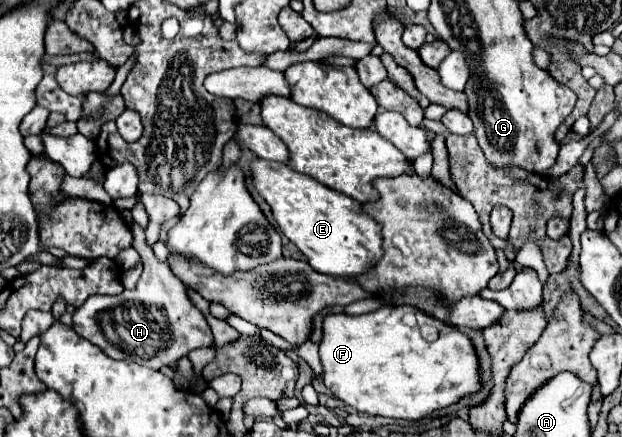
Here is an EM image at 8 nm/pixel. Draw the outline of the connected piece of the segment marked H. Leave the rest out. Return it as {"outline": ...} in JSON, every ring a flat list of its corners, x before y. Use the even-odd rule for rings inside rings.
{"outline":[[132,225,132,247,140,253,144,271,132,291,122,291,120,295,92,297,84,307,78,307,72,315,72,329,98,345,110,359,134,361,152,369,160,369,180,357,186,357,198,347,210,347,214,337,200,309,192,305,186,297,184,283,170,271,166,261,160,261,152,247,146,243,144,227]]}

